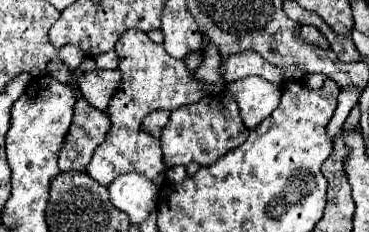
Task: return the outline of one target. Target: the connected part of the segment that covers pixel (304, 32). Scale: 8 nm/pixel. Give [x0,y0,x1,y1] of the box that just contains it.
[299,26,329,48]

